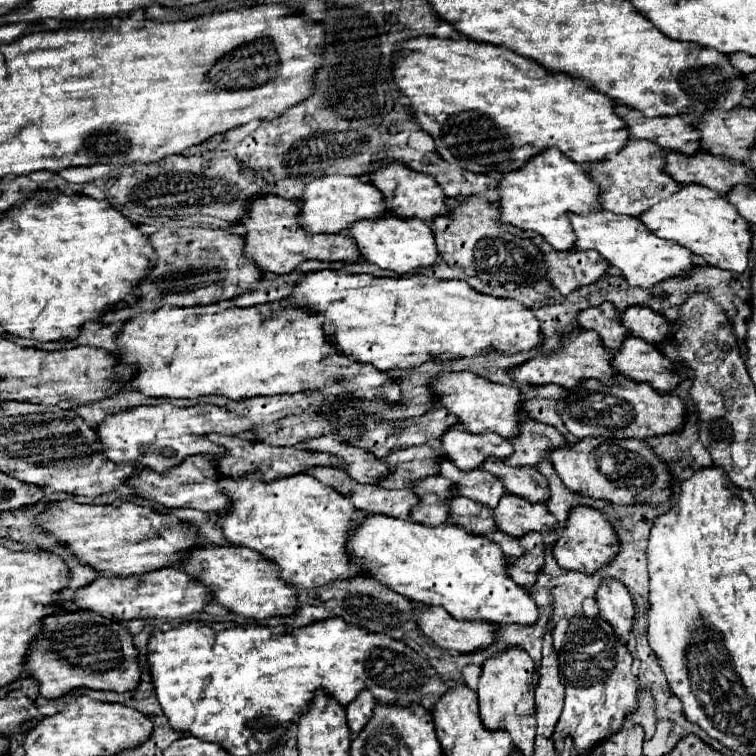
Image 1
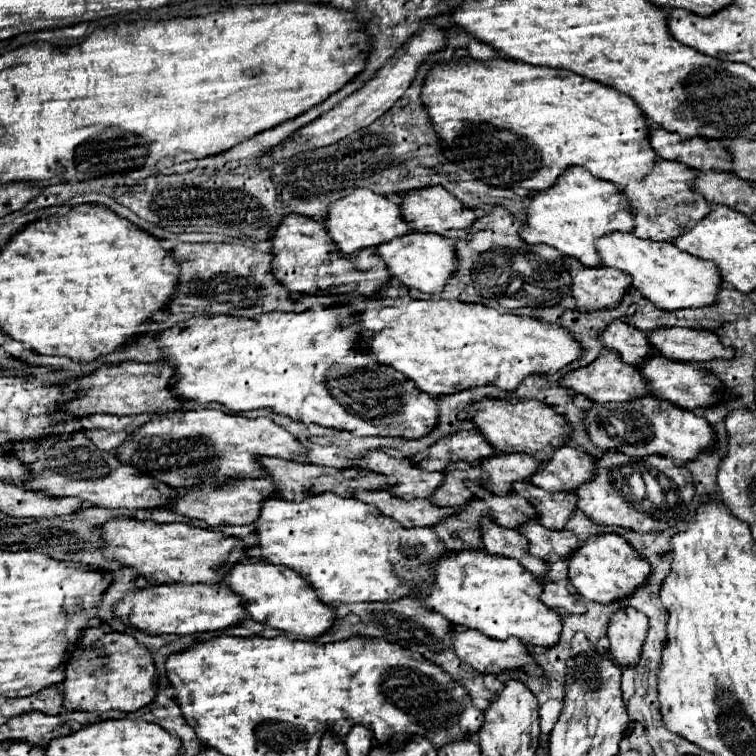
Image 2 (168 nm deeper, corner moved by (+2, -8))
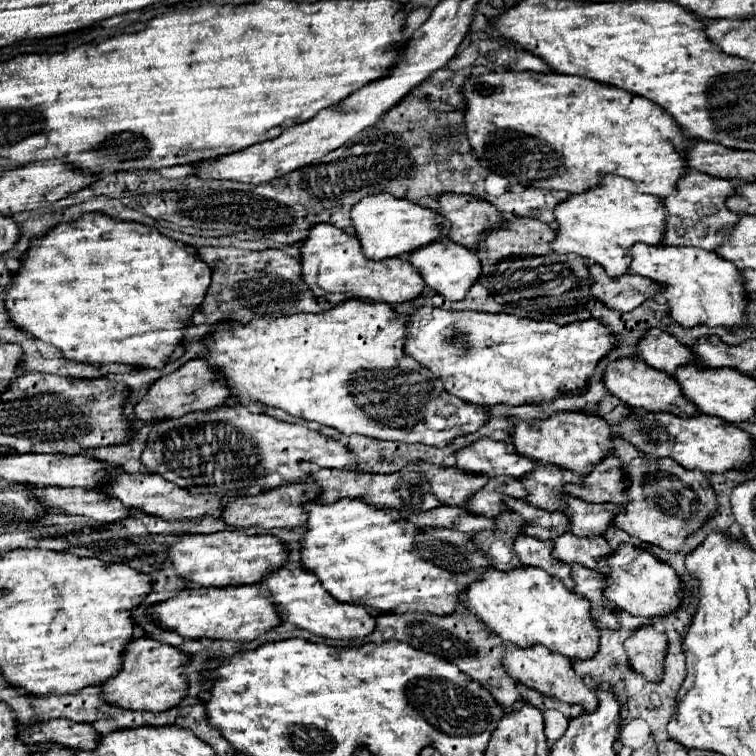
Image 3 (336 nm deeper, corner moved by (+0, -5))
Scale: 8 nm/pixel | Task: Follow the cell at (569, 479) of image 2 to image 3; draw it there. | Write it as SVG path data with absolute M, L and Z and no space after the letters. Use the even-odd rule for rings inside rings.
M605 456L599 464L591 468L589 474L583 476L583 482L579 486L567 484L565 492L583 500L623 504L625 496L623 496L621 462L615 456Z

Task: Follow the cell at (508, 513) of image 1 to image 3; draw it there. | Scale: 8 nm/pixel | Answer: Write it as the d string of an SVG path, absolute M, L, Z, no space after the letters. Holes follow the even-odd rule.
M565 532L553 540L553 556L567 564L579 562L587 568L595 568L599 556L607 556L607 552L611 552L611 548L603 536L577 538Z

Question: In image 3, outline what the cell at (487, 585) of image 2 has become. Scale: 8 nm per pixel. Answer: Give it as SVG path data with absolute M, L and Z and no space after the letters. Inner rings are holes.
M523 564L507 572L487 568L479 580L465 588L461 604L501 640L515 646L527 648L531 644L543 644L551 652L567 658L591 658L597 652L599 632L591 620L587 600L575 596L559 578L549 576L543 568Z

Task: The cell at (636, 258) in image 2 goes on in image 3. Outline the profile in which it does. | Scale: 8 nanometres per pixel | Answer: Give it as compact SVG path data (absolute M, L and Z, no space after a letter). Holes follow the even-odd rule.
M631 246L629 272L651 278L661 286L661 294L667 300L669 314L681 326L739 326L743 324L743 308L747 294L739 270L729 260L691 246Z

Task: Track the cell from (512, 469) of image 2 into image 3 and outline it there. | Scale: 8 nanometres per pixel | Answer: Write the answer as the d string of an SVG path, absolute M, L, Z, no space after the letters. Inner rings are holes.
M533 462L533 470L527 472L527 476L519 478L519 482L527 490L527 504L553 512L559 510L559 496L563 494L563 484L581 484L581 476L555 464Z

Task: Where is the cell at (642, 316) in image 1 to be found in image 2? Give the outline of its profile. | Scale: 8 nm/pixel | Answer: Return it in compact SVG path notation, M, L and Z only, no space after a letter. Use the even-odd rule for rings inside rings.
M669 327L651 331L649 341L657 353L675 361L713 361L735 357L735 349L721 345L713 331Z

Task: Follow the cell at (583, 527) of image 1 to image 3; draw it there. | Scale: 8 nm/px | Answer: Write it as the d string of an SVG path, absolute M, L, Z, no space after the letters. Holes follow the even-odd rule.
M621 544L617 552L611 552L607 558L601 558L597 562L597 572L605 572L605 590L603 596L615 604L617 608L635 614L635 616L663 616L667 612L673 612L673 608L679 608L681 596L679 596L679 576L677 572L657 560L651 552L641 550L633 544Z

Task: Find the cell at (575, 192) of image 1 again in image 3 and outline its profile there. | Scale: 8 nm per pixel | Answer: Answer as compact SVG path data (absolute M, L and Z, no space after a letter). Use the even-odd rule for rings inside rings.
M603 176L603 180L581 192L571 194L559 202L553 210L557 222L557 236L551 242L551 250L557 254L577 254L587 262L601 264L609 276L621 276L627 272L629 248L637 242L661 244L665 228L665 208L657 196L639 192L631 180L621 176Z

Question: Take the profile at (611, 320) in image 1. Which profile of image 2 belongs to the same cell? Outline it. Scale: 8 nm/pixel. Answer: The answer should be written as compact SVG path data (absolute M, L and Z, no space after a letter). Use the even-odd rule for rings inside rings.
M613 321L599 339L607 349L617 351L629 365L641 365L645 359L649 359L649 355L655 355L647 333L623 321Z

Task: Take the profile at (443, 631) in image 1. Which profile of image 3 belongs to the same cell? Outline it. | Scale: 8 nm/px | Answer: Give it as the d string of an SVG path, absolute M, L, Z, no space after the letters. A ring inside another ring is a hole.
M535 644L535 646L529 646L529 648L507 646L505 652L503 652L501 664L511 678L515 678L515 680L523 682L525 686L541 692L543 696L555 696L555 698L559 698L561 702L567 702L567 704L581 704L585 710L591 710L591 708L597 706L595 690L587 688L581 682L581 676L577 676L575 670L571 668L571 660L567 656L549 652L541 644Z

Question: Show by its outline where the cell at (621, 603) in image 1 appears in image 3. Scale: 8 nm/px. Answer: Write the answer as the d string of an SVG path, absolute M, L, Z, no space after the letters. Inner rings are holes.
M641 626L625 640L625 652L635 672L643 674L647 680L659 680L663 652L667 652L667 638L653 626Z

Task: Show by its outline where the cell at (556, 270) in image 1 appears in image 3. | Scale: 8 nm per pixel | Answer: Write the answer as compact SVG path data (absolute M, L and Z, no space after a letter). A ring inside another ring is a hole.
M623 274L619 278L609 278L607 282L591 282L591 294L611 310L631 312L641 302L649 300L659 292L653 280L637 274Z

